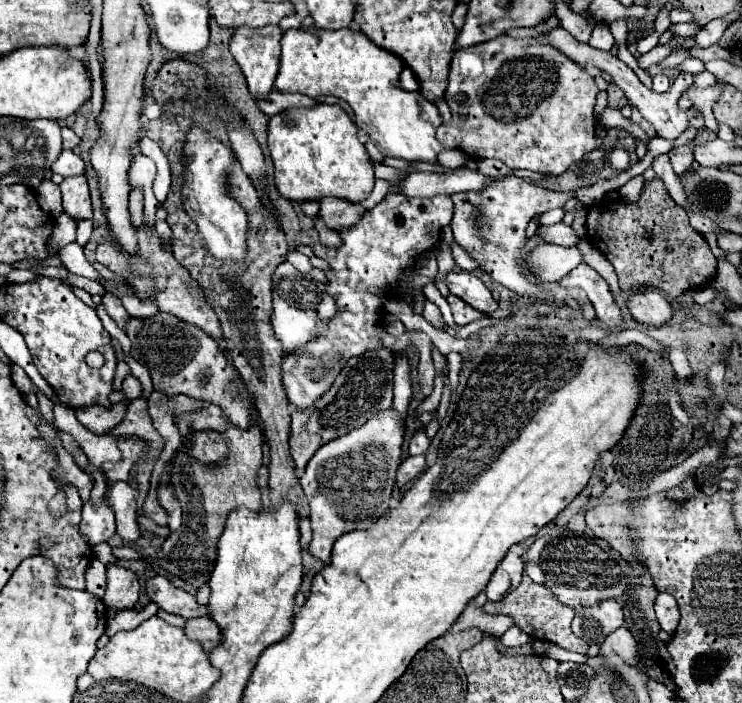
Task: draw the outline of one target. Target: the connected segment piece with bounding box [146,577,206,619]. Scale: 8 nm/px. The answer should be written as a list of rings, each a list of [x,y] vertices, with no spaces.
[[[152,577],[146,581],[146,595],[166,613],[174,613],[180,617],[204,617],[206,607],[196,603],[196,597],[174,587],[166,577]]]

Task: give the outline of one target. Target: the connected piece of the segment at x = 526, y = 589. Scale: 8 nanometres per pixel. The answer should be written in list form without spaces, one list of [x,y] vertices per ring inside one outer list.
[[[524,575],[522,583],[512,591],[508,593],[502,601],[488,601],[482,609],[492,609],[496,615],[508,615],[514,619],[514,625],[520,627],[524,633],[528,633],[532,639],[542,639],[542,641],[552,641],[552,643],[558,643],[560,647],[564,649],[570,649],[570,651],[576,651],[576,653],[584,653],[588,649],[588,645],[576,637],[570,629],[570,623],[574,619],[574,609],[572,607],[566,607],[562,603],[556,603],[556,597],[542,585],[534,583],[528,575]]]

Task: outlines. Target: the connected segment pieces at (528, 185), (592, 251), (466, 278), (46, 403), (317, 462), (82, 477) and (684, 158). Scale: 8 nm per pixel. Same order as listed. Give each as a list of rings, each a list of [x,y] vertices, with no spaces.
[[[514,175],[494,179],[486,189],[482,191],[468,191],[468,193],[456,193],[450,195],[454,203],[454,217],[450,221],[450,227],[454,231],[454,241],[462,245],[488,275],[508,287],[510,291],[518,295],[532,295],[542,297],[544,289],[534,285],[526,279],[522,273],[522,261],[526,255],[526,227],[530,219],[538,213],[562,207],[572,193],[556,193],[550,189],[542,189],[534,185],[532,181],[518,179]]]
[[[582,241],[582,243],[578,245],[578,249],[582,251],[582,261],[588,263],[588,265],[592,265],[592,269],[598,271],[598,273],[608,281],[612,293],[618,295],[618,293],[620,293],[618,277],[616,277],[616,273],[614,273],[614,267],[606,261],[606,257],[604,257],[604,255],[594,247],[594,245],[590,245],[588,241]]]
[[[448,273],[446,285],[452,295],[460,297],[482,313],[492,313],[498,309],[498,301],[492,297],[490,289],[472,273]]]
[[[36,392],[36,395],[38,397],[38,409],[44,419],[48,421],[52,427],[54,427],[53,424],[53,406],[54,403],[52,400],[50,400],[46,395],[44,395],[42,392]]]
[[[390,407],[378,411],[348,435],[340,435],[324,443],[324,447],[320,447],[320,451],[316,451],[308,461],[300,485],[310,503],[310,521],[314,531],[310,555],[322,559],[324,565],[330,563],[332,545],[340,535],[352,529],[368,529],[388,511],[396,469],[402,457],[404,427],[404,419],[396,409]]]
[[[64,447],[58,449],[58,461],[60,461],[60,469],[56,471],[58,479],[62,479],[62,483],[70,483],[70,485],[78,487],[82,501],[88,501],[88,499],[90,499],[90,491],[92,491],[92,487],[94,487],[92,477],[86,475],[86,473],[74,463],[72,455],[70,455]]]
[[[684,145],[684,147],[675,147],[670,153],[668,153],[668,157],[670,157],[670,163],[672,163],[672,167],[674,167],[674,171],[676,171],[676,175],[682,175],[684,171],[688,171],[688,167],[692,165],[692,151]]]

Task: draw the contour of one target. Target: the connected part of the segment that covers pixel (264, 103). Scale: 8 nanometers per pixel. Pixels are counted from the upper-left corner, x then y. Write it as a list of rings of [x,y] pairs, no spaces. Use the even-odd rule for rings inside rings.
[[[274,89],[264,99],[256,99],[256,105],[260,107],[262,113],[272,117],[288,107],[314,107],[316,101],[308,95],[302,95],[302,93],[284,93],[284,91]]]

